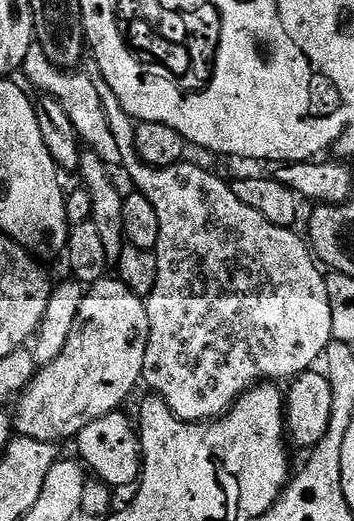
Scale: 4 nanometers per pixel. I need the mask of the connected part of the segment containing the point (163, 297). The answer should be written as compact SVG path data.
M93 58L87 59L84 64L84 71L87 76L92 78L92 82L96 86L96 94L100 94L100 102L104 106L104 114L108 118L108 126L112 126L112 134L116 134L116 146L120 146L120 154L122 155L121 167L126 168L126 172L130 175L130 180L134 183L133 187L140 194L144 194L144 198L148 198L148 202L152 202L152 207L156 209L156 214L160 218L160 242L158 243L156 249L156 255L158 257L158 273L156 274L156 286L152 290L150 296L145 297L146 309L148 310L148 326L150 327L150 333L148 334L148 350L144 354L144 370L142 371L142 380L144 384L150 387L149 391L153 395L159 396L160 399L165 402L168 406L168 410L172 410L172 414L176 414L178 420L188 420L191 422L209 422L211 420L218 419L223 413L227 412L232 405L234 405L235 400L239 396L244 395L249 388L253 388L254 385L263 382L285 382L293 381L295 376L300 376L304 372L311 371L315 367L314 364L323 359L326 355L326 347L330 345L332 339L332 309L329 305L328 298L328 286L326 285L326 276L324 275L323 269L320 267L319 261L315 259L312 255L311 249L308 247L307 241L302 240L297 236L297 231L291 230L289 228L281 228L276 226L272 222L268 222L268 218L264 218L264 214L256 214L256 210L251 210L249 206L244 206L244 202L240 202L240 198L236 198L233 187L229 183L225 184L218 176L213 176L206 168L201 168L198 164L189 164L189 162L183 162L180 164L173 164L172 166L164 166L163 168L157 168L156 166L148 166L143 162L140 157L136 154L136 134L134 133L136 127L136 121L133 116L128 115L124 110L124 106L120 106L120 98L116 98L116 94L112 94L112 86L108 86L108 82L104 82L104 78L100 75L100 66L96 63Z

